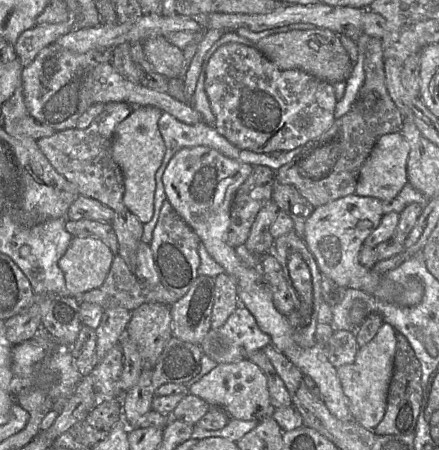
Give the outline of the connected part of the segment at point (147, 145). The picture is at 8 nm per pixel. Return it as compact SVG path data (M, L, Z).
M152 106L134 107L130 115L117 125L112 141L112 156L124 177L123 204L143 224L153 216L155 174L165 154L165 144L158 129L162 112Z

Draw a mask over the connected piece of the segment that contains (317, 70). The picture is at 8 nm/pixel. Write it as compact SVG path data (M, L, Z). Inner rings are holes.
M325 28L273 34L259 40L255 47L280 70L298 69L330 84L346 81L353 70L353 63L340 41L340 35Z

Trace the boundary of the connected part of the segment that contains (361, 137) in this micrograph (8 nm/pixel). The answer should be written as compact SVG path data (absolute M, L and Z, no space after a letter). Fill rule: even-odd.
M369 36L363 68L365 80L350 110L341 118L336 119L322 135L301 146L299 153L290 162L275 171L276 182L294 186L315 208L355 194L361 169L377 141L384 135L400 133L402 128L404 121L402 113L391 99L386 86L383 45L380 38Z

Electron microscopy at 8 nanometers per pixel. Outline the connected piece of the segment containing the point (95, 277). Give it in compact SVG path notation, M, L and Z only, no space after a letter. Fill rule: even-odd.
M73 237L58 265L71 296L98 288L107 277L114 254L100 239Z

